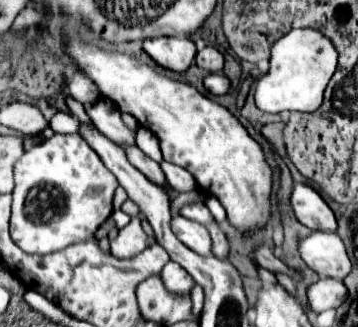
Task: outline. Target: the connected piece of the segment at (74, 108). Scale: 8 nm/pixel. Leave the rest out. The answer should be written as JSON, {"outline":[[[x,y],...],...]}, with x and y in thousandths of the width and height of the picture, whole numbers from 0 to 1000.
{"outline":[[[184,287],[184,318],[193,339],[204,352],[215,352],[223,373],[251,376],[251,361],[240,349],[235,321],[204,303],[193,287]]]}

